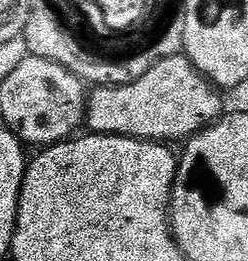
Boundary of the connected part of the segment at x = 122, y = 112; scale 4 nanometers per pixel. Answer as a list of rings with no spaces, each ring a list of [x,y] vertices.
[[[183,55],[161,57],[153,60],[143,74],[137,76],[128,85],[102,86],[93,88],[88,93],[86,106],[86,125],[93,134],[110,137],[141,137],[144,141],[159,141],[161,143],[183,142],[193,137],[205,125],[211,125],[221,116],[225,108],[221,90],[212,82],[207,81]]]

